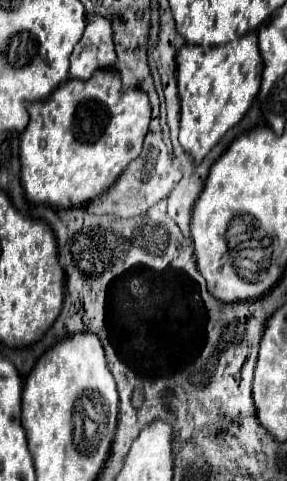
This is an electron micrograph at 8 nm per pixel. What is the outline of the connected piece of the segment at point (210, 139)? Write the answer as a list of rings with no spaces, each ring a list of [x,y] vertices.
[[[245,33],[229,47],[201,47],[187,43],[177,55],[177,81],[181,97],[181,147],[195,159],[203,161],[217,141],[237,125],[249,111],[259,93],[263,61],[257,49],[257,33]]]

